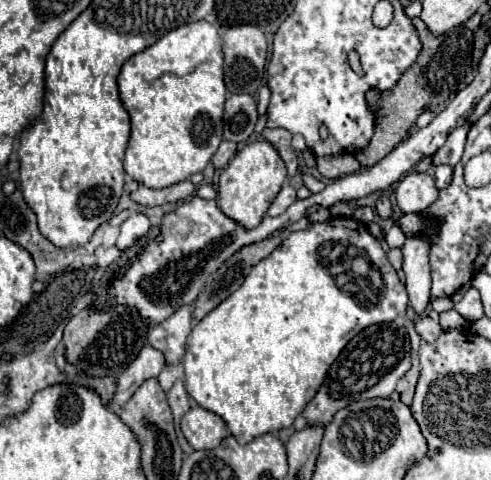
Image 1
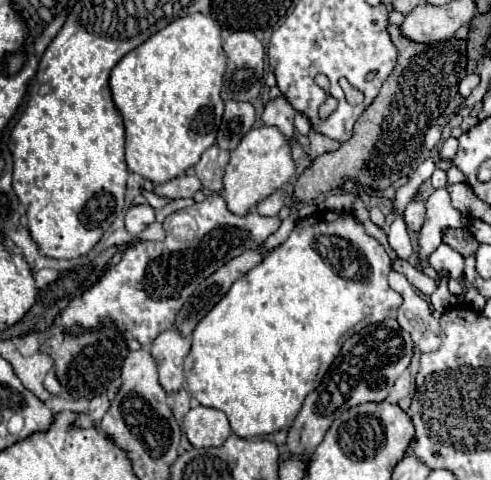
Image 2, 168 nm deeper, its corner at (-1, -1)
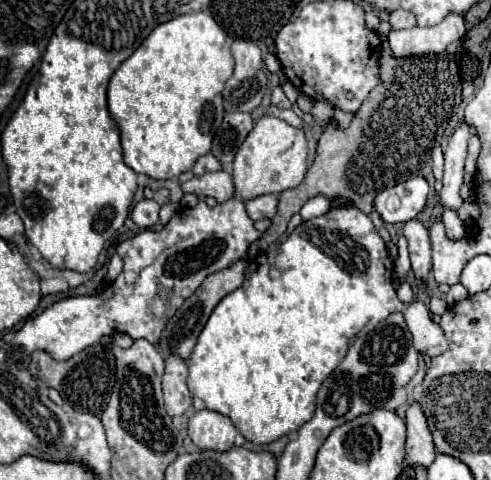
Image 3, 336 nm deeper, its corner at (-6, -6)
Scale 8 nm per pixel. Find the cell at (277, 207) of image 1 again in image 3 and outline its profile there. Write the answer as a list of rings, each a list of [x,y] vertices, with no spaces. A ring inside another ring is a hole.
[[[267,194],[267,196],[259,196],[253,198],[249,202],[245,202],[247,212],[253,220],[263,220],[263,218],[273,218],[275,216],[275,206],[279,204],[279,198],[275,194]]]

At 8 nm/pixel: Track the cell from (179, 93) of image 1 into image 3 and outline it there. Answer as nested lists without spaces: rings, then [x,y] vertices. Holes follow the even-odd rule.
[[[191,12],[191,14],[183,14],[183,16],[177,16],[165,24],[159,24],[145,40],[143,44],[115,70],[115,74],[111,76],[109,80],[109,88],[107,88],[107,104],[109,104],[109,112],[113,116],[113,120],[119,124],[119,130],[121,130],[121,144],[123,144],[123,158],[125,158],[125,164],[131,166],[135,172],[139,174],[145,174],[153,180],[171,180],[171,178],[179,178],[179,174],[191,170],[191,166],[197,162],[197,158],[205,156],[209,150],[211,150],[211,140],[213,140],[213,134],[215,130],[221,126],[223,122],[223,86],[225,86],[225,80],[233,74],[233,56],[229,52],[229,46],[227,46],[227,34],[225,30],[213,20],[211,14],[207,12]]]

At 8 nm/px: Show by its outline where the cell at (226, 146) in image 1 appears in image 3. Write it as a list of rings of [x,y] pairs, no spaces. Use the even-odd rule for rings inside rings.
[[[205,154],[205,156],[201,156],[201,158],[195,162],[195,166],[193,166],[193,174],[219,172],[219,170],[223,170],[223,166],[221,166],[221,162],[219,162],[213,154]]]

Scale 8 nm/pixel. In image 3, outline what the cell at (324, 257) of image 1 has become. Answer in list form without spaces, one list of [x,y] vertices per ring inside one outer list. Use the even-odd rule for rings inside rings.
[[[333,208],[327,214],[313,218],[313,220],[305,220],[301,222],[291,236],[287,236],[285,240],[281,240],[279,244],[275,244],[273,248],[269,248],[265,252],[265,256],[253,260],[249,264],[251,268],[247,270],[247,278],[243,282],[241,288],[233,290],[231,294],[227,294],[217,308],[213,310],[211,318],[207,320],[203,332],[199,334],[197,346],[193,350],[193,354],[189,356],[189,392],[197,398],[201,398],[205,402],[205,406],[209,410],[215,410],[219,414],[225,414],[231,418],[231,422],[237,426],[237,430],[245,436],[247,442],[253,444],[269,444],[281,436],[285,436],[291,430],[299,430],[305,422],[309,422],[313,418],[315,412],[315,396],[321,388],[321,384],[325,382],[325,378],[339,366],[339,362],[345,358],[347,348],[359,336],[364,336],[367,332],[375,330],[375,326],[383,322],[385,318],[389,318],[395,312],[403,312],[405,304],[397,298],[397,292],[393,288],[393,262],[387,254],[385,242],[381,240],[381,236],[377,234],[371,218],[367,214],[363,214],[359,208]]]

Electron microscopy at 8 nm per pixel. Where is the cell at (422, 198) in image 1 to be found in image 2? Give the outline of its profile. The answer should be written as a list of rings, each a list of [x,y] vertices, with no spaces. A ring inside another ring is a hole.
[[[414,199],[414,201],[410,201],[410,205],[406,205],[406,209],[404,209],[404,221],[406,221],[406,227],[410,231],[418,233],[422,223],[424,223],[424,217],[426,217],[426,205],[424,205],[424,201]]]

